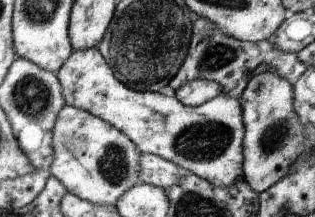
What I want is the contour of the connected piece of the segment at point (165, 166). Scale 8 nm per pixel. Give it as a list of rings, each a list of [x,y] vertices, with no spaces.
[[[141,151],[141,176],[139,176],[141,182],[168,190],[173,188],[177,182],[181,182],[185,174],[187,170],[176,162]]]

